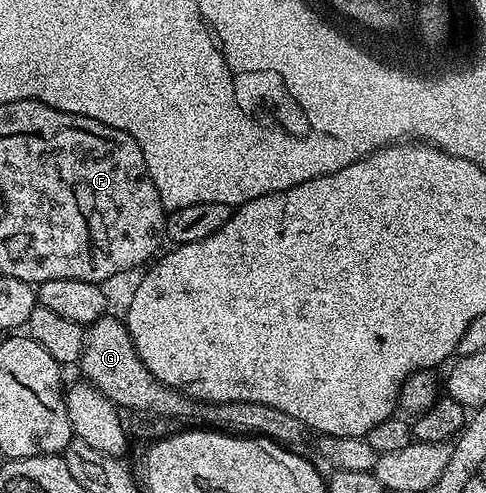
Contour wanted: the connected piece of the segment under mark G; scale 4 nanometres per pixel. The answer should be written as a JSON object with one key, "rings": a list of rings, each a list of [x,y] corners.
{"rings":[[[106,315],[99,318],[94,325],[88,326],[85,335],[85,346],[83,355],[79,362],[80,376],[89,384],[95,386],[111,404],[117,406],[118,410],[128,411],[129,413],[150,413],[160,417],[177,417],[183,422],[188,422],[189,417],[202,417],[205,421],[210,421],[214,430],[230,435],[256,435],[258,437],[267,437],[278,445],[286,447],[297,447],[297,444],[307,436],[307,430],[299,419],[294,419],[292,415],[287,415],[287,411],[275,411],[275,407],[267,407],[263,403],[223,403],[215,405],[202,403],[196,397],[189,397],[185,393],[173,389],[170,385],[165,385],[147,371],[143,359],[139,359],[139,351],[135,351],[135,343],[129,334],[129,328],[125,326],[124,320],[120,316],[112,317]]]}

